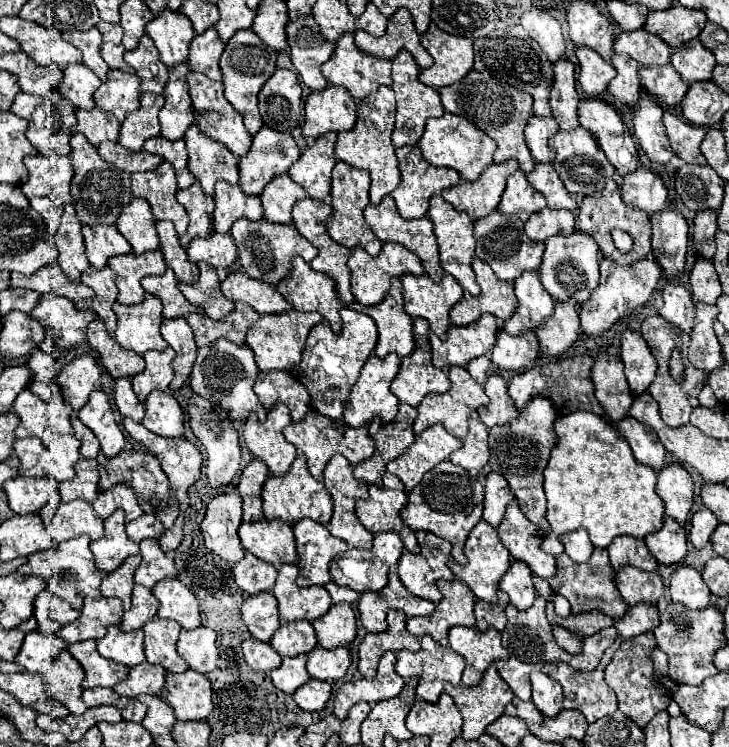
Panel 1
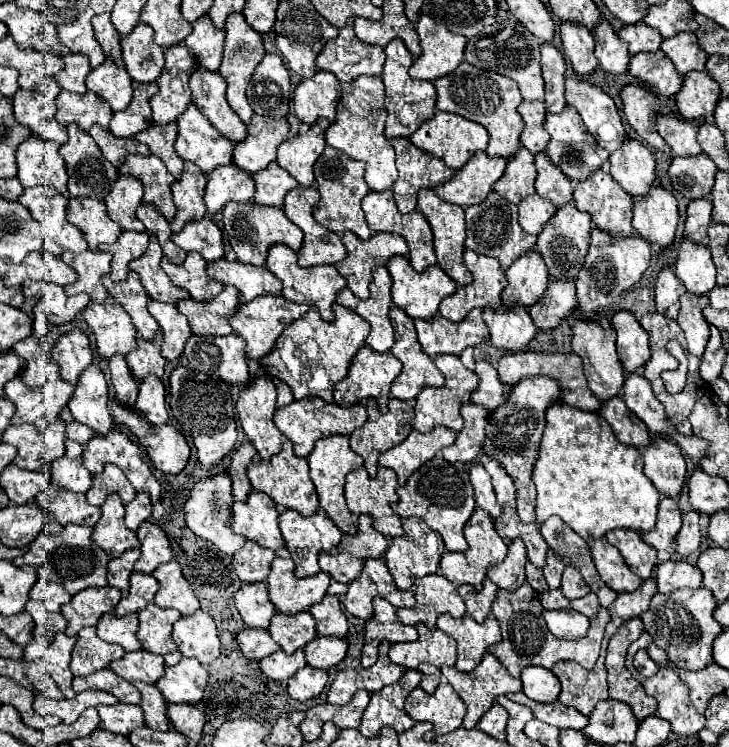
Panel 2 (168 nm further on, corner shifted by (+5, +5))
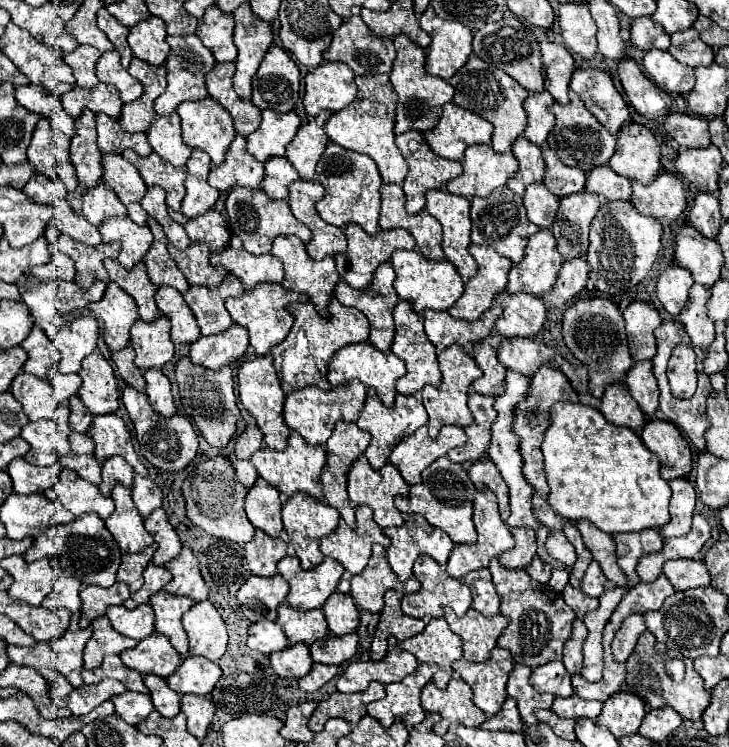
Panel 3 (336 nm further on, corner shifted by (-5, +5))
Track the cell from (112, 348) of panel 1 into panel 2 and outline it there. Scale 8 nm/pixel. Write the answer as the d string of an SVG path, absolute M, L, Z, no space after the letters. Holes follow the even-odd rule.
M112 298L106 302L90 302L82 316L94 332L98 354L110 360L114 354L126 356L136 348L136 328L128 314Z

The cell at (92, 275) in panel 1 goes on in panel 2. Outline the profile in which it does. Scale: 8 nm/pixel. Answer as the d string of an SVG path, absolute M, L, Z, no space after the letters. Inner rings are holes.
M66 252L62 260L76 270L78 280L66 288L66 294L74 292L88 292L90 298L94 300L106 300L108 292L102 286L102 276L110 274L110 260L112 254L108 252L82 252L82 254L70 254Z

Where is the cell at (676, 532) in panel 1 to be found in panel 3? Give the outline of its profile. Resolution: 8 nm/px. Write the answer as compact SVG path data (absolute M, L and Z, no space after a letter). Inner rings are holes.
M676 478L670 482L672 498L670 498L670 516L672 520L660 528L664 538L682 536L692 526L692 512L696 506L696 492L686 478Z

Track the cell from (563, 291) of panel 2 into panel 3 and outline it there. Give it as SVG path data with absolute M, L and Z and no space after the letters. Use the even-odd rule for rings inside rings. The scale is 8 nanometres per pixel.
M586 258L566 260L562 264L562 270L558 272L558 282L554 284L554 288L550 292L546 292L542 296L546 308L566 306L572 300L576 300L588 284L588 274L590 274L590 266L588 266Z

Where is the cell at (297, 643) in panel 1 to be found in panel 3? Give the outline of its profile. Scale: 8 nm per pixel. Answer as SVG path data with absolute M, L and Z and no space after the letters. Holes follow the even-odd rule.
M282 602L282 606L278 606L278 622L286 632L290 646L296 642L304 642L306 646L310 646L310 642L328 636L328 626L322 610L304 612L288 606L288 602Z

